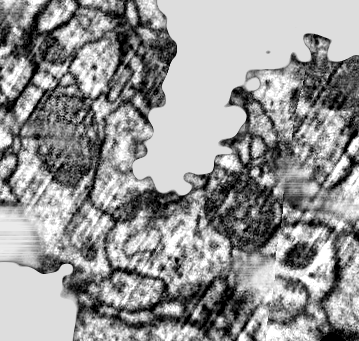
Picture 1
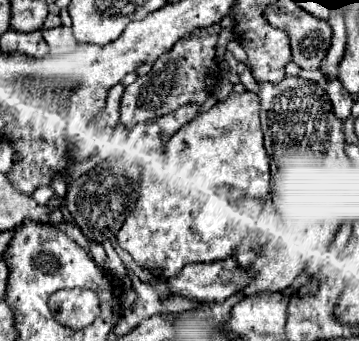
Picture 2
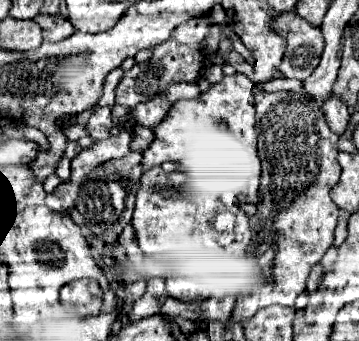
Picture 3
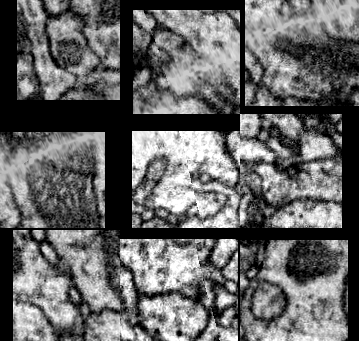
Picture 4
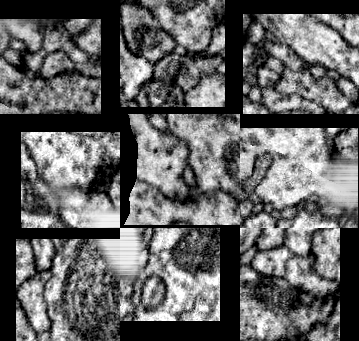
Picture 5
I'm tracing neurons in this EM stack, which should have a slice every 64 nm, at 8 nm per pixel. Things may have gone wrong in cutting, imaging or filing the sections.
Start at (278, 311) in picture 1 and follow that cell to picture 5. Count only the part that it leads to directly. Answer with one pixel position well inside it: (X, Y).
(153, 290)

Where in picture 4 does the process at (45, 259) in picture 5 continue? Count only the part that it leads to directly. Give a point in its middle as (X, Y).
(1, 144)

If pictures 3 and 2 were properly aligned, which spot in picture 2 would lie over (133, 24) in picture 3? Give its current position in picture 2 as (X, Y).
(139, 38)

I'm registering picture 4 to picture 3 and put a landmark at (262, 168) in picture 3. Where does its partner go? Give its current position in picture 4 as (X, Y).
(91, 186)

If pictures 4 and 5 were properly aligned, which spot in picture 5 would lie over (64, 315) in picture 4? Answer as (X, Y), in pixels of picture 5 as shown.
(176, 192)

